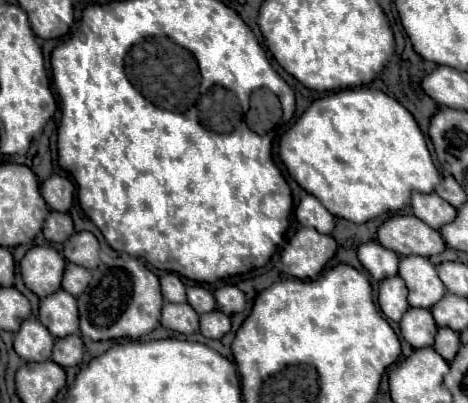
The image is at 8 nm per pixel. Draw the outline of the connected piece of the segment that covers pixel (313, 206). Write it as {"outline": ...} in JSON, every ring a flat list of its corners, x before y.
{"outline":[[304,194,300,198,300,204,296,208,296,218,298,218,300,226,316,228,322,234,330,234,334,230,334,222,336,222,334,216,312,194]]}

